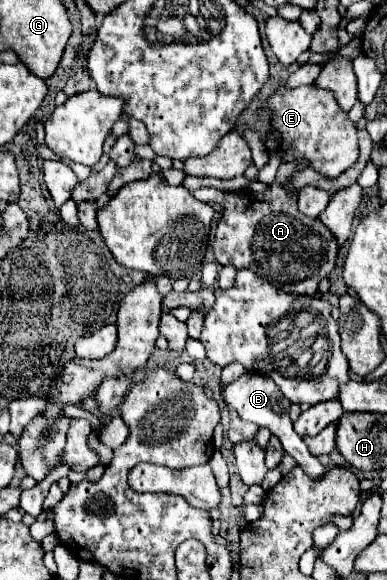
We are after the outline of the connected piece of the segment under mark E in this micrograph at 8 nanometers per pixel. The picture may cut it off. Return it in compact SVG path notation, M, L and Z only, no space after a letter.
M315 84L295 88L295 90L281 88L275 96L267 100L267 114L271 116L269 134L273 136L273 144L269 144L269 150L273 152L277 150L281 160L309 160L313 170L329 178L339 176L341 172L345 172L345 168L351 168L357 162L357 128L353 122L349 122L347 114L337 106L329 90L321 90Z

